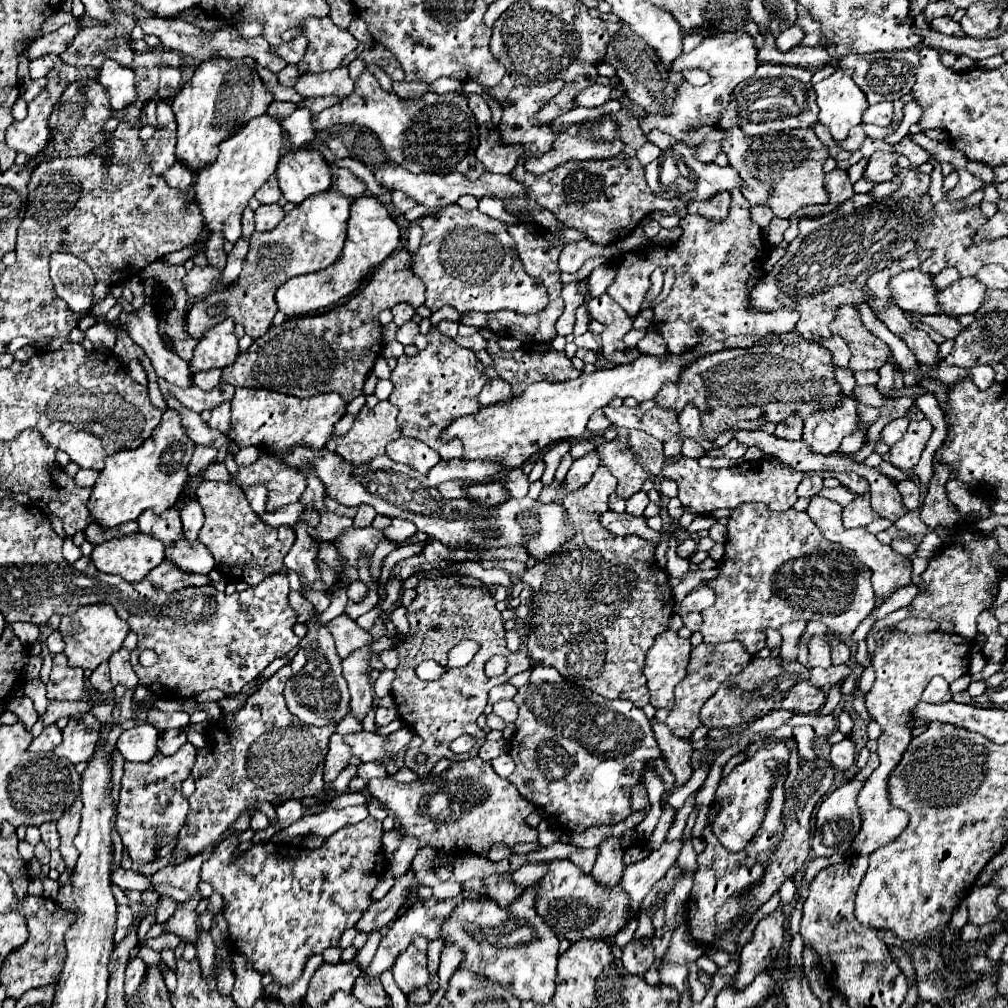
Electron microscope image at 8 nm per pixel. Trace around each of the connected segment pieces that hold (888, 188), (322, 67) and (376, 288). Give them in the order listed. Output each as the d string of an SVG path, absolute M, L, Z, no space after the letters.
M895 176L895 178L893 178L893 180L889 180L889 182L875 184L875 188L871 190L871 194L873 194L873 196L877 196L877 198L883 198L883 196L893 194L893 190L897 190L897 186L899 186L899 178Z
M307 18L303 32L309 38L309 46L303 60L297 64L301 74L334 70L359 45L347 30L337 28L329 18Z
M399 250L375 270L371 282L349 302L321 314L287 318L281 326L271 326L263 338L257 338L247 352L237 356L237 362L223 368L221 380L233 386L267 388L297 398L337 392L345 402L351 402L363 394L363 384L383 350L379 312L399 302L409 302L413 308L425 302L425 286L413 276L409 262L409 252Z

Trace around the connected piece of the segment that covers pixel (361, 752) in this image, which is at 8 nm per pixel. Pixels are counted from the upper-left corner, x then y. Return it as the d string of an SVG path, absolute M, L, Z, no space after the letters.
M357 732L347 734L345 742L353 748L353 754L361 758L361 762L383 762L389 778L397 774L397 754L387 754L387 736L379 736L373 732Z

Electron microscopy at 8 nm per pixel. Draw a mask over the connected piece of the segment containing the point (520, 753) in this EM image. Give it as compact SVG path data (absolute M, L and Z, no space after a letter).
M533 666L531 680L519 688L515 702L519 704L519 718L515 720L517 732L509 748L515 770L509 780L517 786L519 794L533 802L547 820L561 824L557 828L567 834L581 834L591 826L625 820L631 814L631 788L639 784L649 762L663 758L643 710L631 702L605 700L583 690L583 686L561 678L553 666Z

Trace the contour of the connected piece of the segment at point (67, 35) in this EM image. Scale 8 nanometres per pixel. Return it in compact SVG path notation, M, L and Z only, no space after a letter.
M67 24L67 26L61 26L59 30L51 32L51 34L45 34L45 36L39 36L35 38L29 48L27 48L27 58L33 60L33 58L39 58L43 54L61 54L69 42L75 38L79 26L77 24Z

